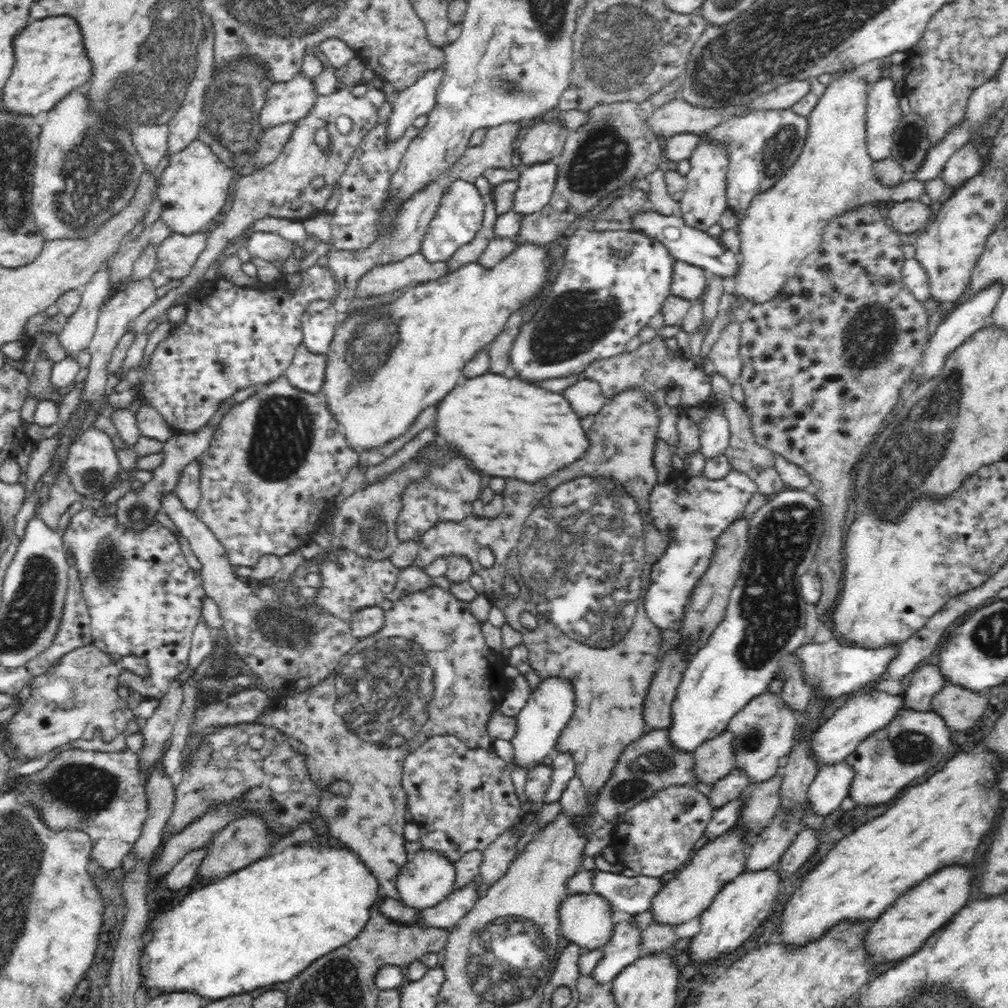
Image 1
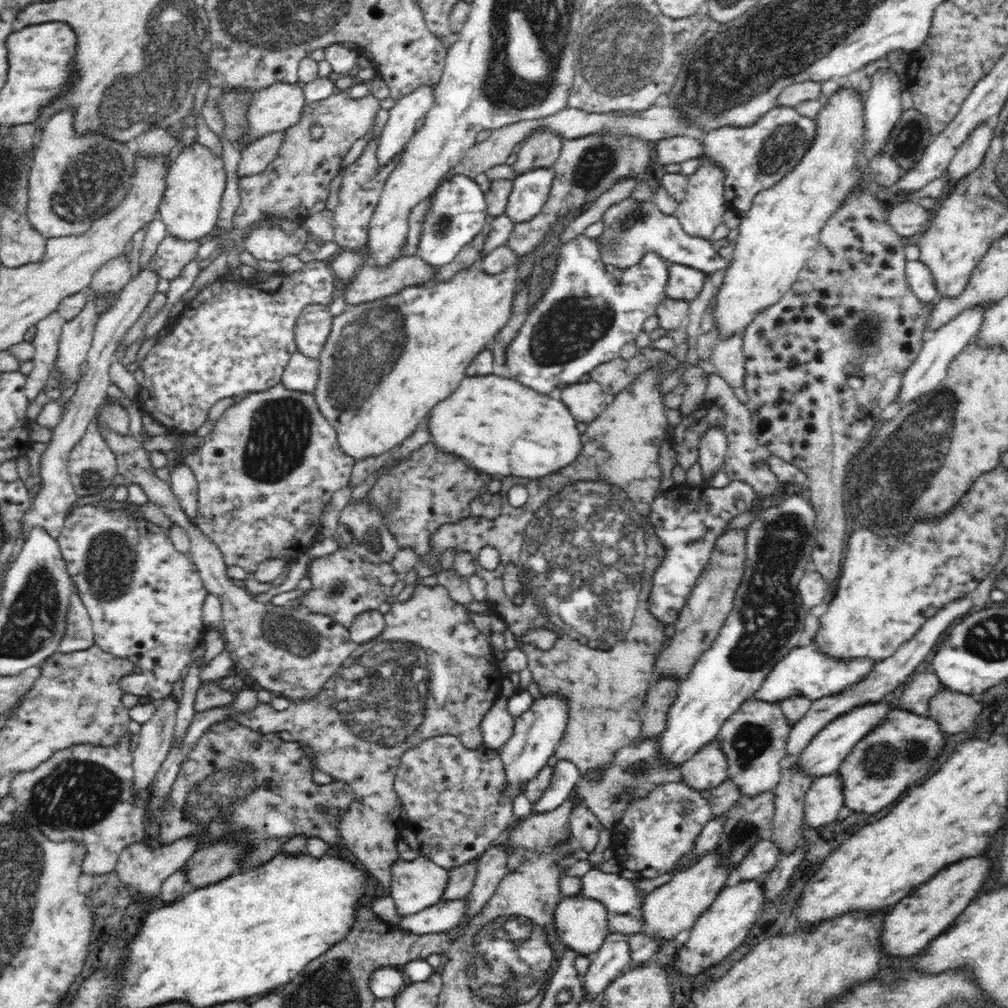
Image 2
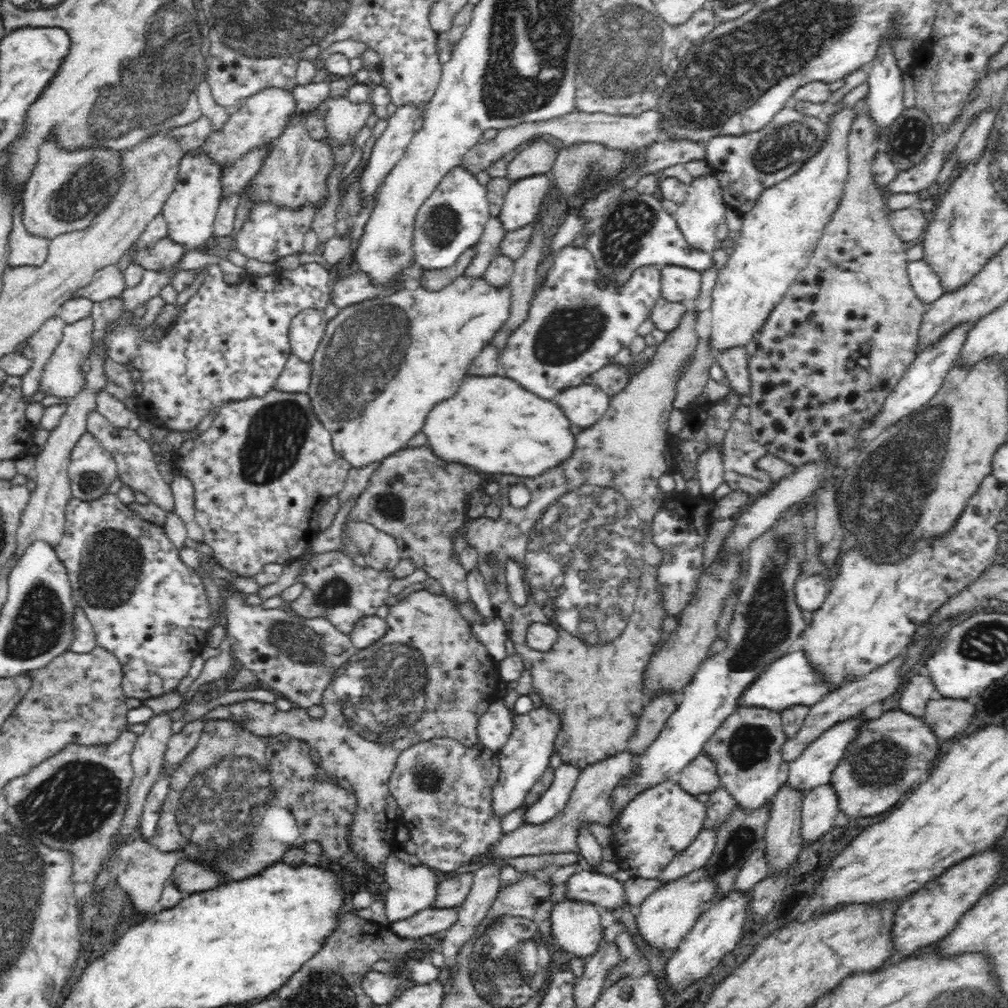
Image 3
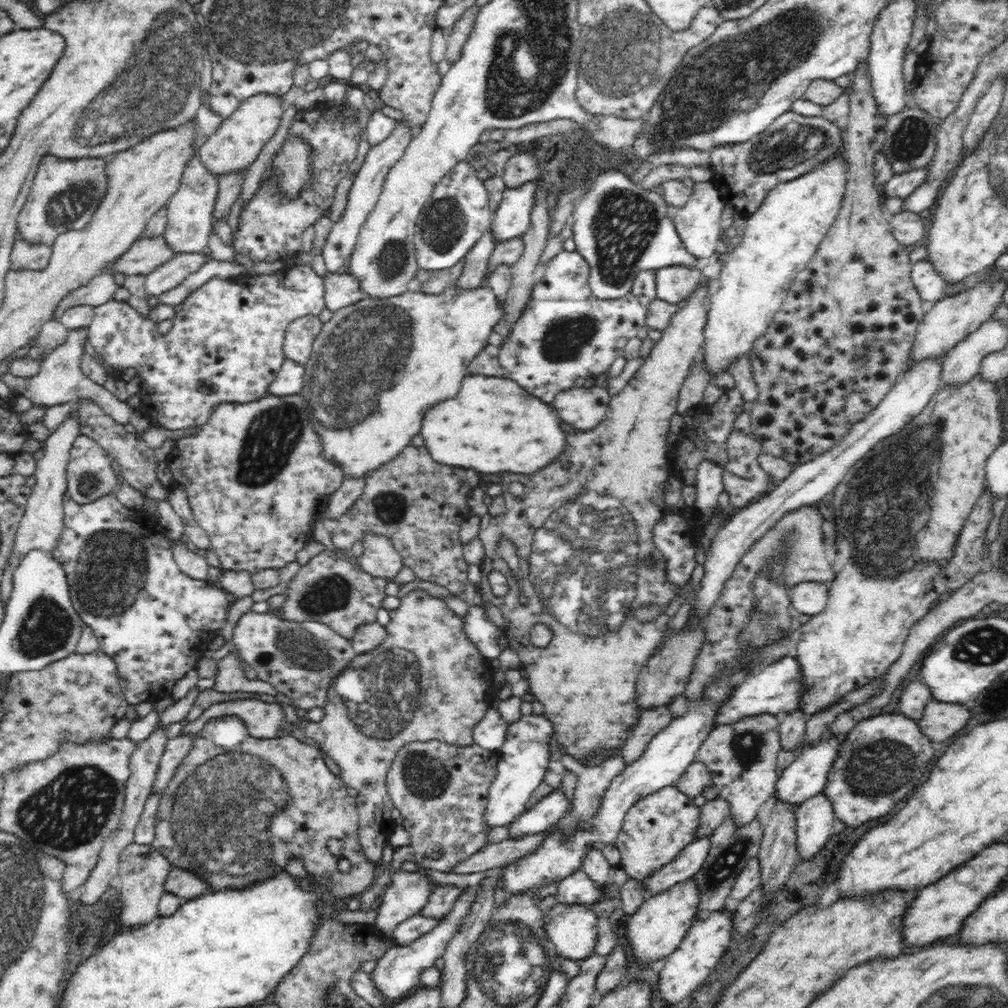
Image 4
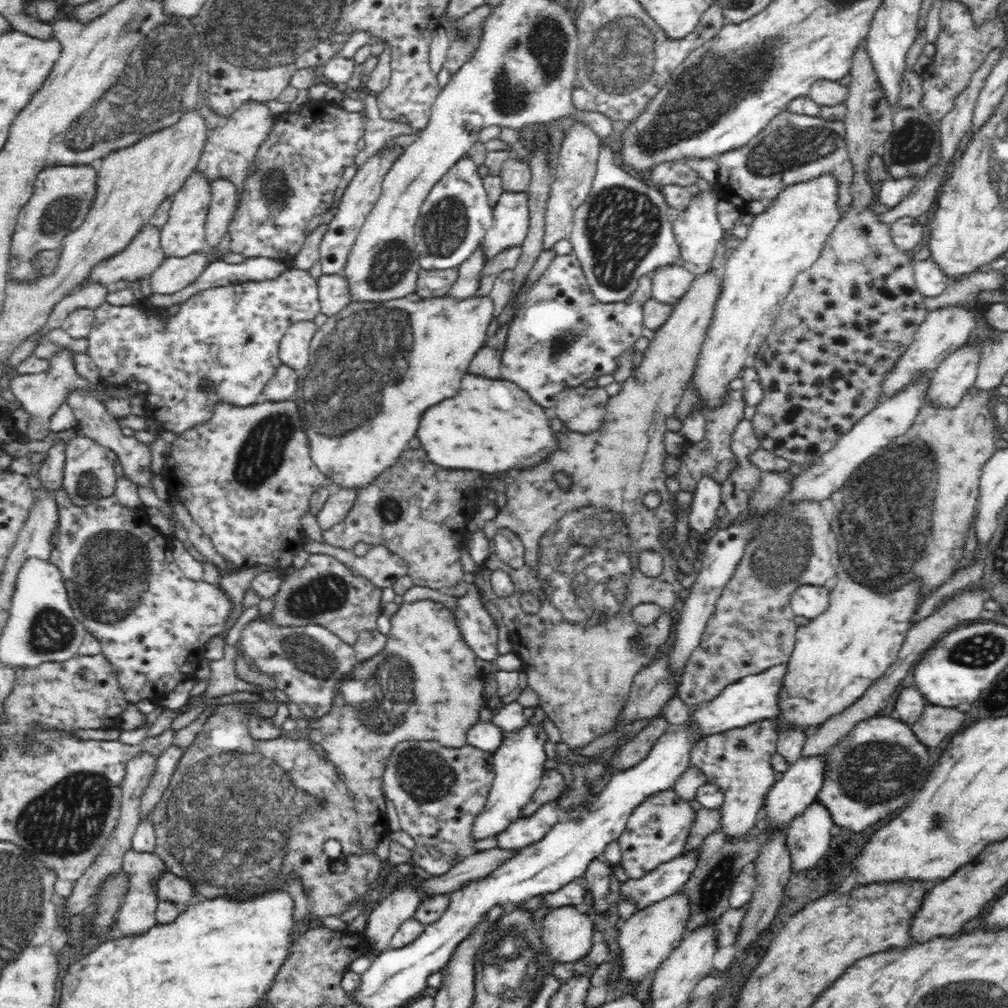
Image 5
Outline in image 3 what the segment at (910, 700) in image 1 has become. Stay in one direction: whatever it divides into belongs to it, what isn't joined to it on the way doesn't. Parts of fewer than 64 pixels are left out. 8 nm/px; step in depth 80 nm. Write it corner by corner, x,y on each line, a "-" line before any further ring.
914,675
906,684
898,703
902,711
922,718
928,701
939,698
940,693
936,692
929,676

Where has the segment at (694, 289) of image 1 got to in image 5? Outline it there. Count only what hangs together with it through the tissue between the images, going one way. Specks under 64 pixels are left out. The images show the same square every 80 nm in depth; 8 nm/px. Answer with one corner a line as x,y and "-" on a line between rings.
680,264
657,268
651,274
651,292
653,299
663,303
675,304
686,294
694,274

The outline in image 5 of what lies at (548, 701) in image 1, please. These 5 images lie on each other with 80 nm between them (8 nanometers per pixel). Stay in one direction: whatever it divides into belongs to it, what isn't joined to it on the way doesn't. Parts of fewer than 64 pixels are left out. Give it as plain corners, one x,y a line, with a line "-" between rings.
528,724
517,731
505,733
502,744
492,753
495,779
485,807
474,822
474,839
484,840
496,836
521,817
545,774
544,760
549,760
549,754
544,754
544,744
549,743
542,726
534,728

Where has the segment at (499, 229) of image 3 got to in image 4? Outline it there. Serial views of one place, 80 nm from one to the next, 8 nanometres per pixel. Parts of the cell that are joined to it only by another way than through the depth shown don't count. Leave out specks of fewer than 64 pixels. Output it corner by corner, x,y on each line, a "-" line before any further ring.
490,232
484,233
464,258
461,275
455,282
459,289
476,289
483,285
483,280
488,276
486,268
494,247

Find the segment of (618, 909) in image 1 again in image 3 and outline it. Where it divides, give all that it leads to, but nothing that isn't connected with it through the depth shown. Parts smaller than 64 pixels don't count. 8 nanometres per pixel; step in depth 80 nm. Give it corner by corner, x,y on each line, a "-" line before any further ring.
576,872
564,882
564,885
566,887
564,900
600,904
608,910
620,908
622,904
627,903
622,883
608,874

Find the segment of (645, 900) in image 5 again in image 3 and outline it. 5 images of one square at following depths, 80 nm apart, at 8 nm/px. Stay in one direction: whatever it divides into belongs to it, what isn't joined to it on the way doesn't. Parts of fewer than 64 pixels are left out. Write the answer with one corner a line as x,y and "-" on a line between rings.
702,829
698,836
690,843
690,846
679,852
664,870
656,876
660,886
686,876
690,871
702,867
712,856
716,844
717,829

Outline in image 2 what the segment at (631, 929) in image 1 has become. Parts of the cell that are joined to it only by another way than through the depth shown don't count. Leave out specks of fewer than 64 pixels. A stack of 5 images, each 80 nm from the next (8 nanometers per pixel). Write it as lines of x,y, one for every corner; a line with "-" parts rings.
614,933
606,937
596,951
594,962
582,976
582,992
589,998
597,998
628,967
630,953
624,933

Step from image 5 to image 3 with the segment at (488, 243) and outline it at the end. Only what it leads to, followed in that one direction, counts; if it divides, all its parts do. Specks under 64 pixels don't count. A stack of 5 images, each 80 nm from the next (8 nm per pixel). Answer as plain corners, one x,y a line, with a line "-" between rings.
538,173
511,183
498,214
504,234
534,222
550,184
548,177
548,174

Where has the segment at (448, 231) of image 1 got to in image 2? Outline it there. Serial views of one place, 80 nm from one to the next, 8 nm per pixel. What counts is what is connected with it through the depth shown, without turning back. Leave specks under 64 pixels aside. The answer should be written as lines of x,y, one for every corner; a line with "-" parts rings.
463,174
444,177
429,197
430,206
424,214
420,240
414,255
430,266
438,268
450,264
469,242
472,242
487,224
489,212
485,192
474,179

